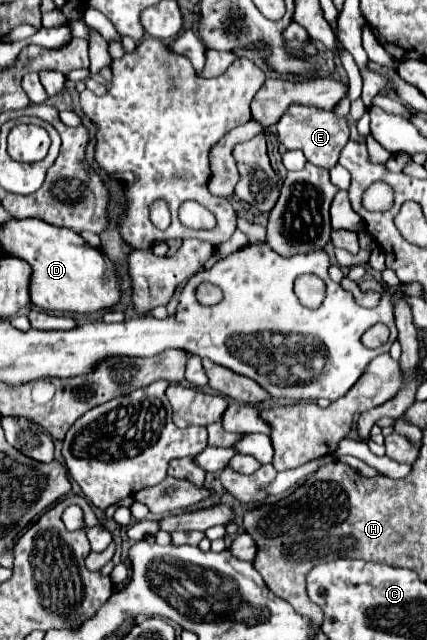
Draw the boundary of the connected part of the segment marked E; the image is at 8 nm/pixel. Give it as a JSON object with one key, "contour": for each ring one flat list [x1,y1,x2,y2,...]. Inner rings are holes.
{"contour":[[293,103,281,115,281,119,277,121,275,127,277,127,279,141,289,151,293,151,293,149,303,151,309,163,313,163,317,167,323,167,323,169,333,169,337,165,339,153,345,147,345,143,349,141,349,123,347,123,345,117,339,117,333,109,331,111,323,111,319,107]]}

